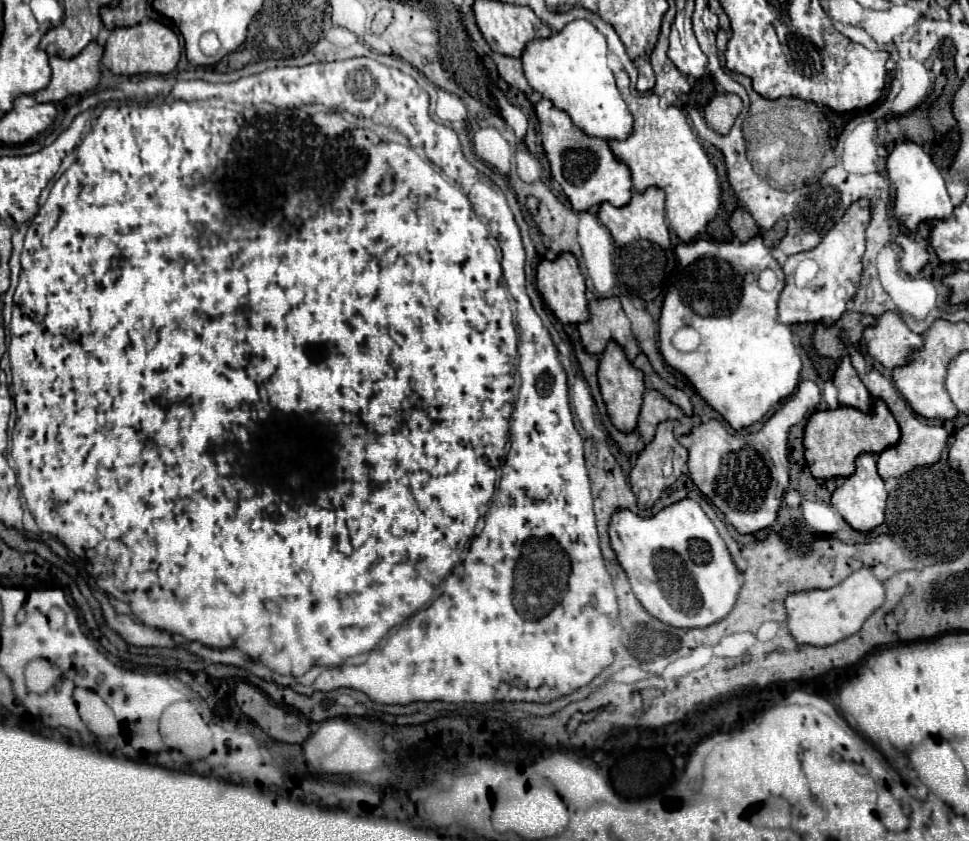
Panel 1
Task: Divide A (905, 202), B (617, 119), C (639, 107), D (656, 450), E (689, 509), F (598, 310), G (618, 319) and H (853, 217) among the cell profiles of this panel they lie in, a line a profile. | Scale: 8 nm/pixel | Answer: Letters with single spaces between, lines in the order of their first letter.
A
B
C
D
E
F G
H

